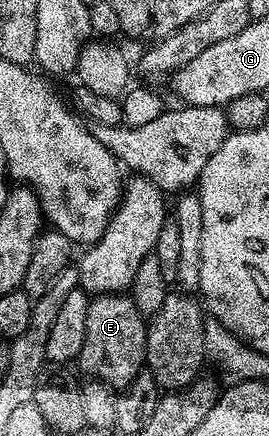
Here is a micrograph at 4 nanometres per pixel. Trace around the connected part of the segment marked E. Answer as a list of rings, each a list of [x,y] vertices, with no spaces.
[[[129,294],[93,296],[88,305],[84,349],[80,349],[77,366],[82,366],[91,380],[98,380],[111,389],[129,387],[146,362],[146,324]]]

